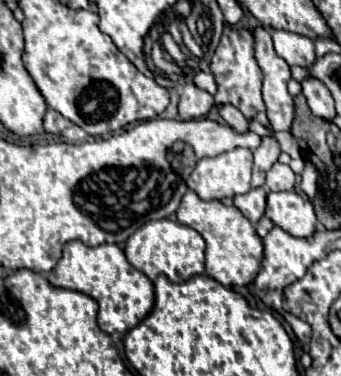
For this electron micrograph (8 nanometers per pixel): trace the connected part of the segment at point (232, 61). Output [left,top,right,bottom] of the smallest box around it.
[211,25,265,119]

